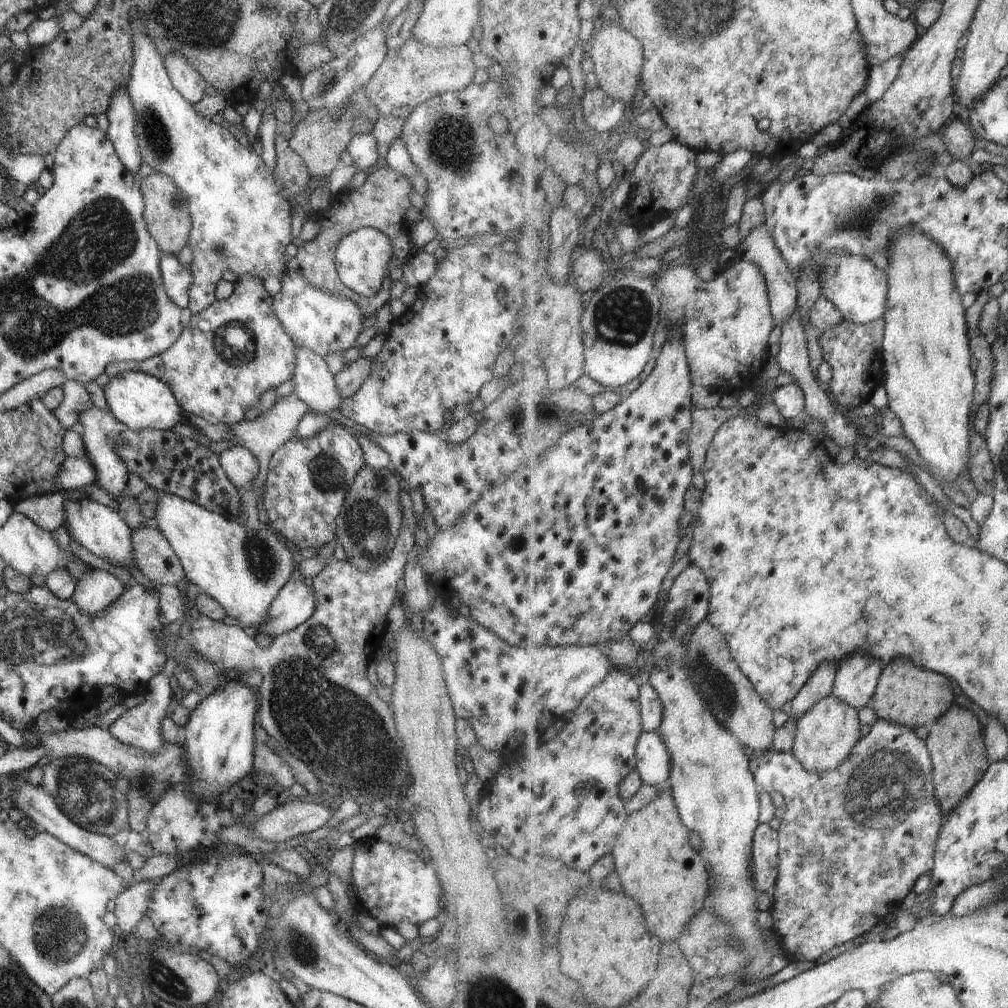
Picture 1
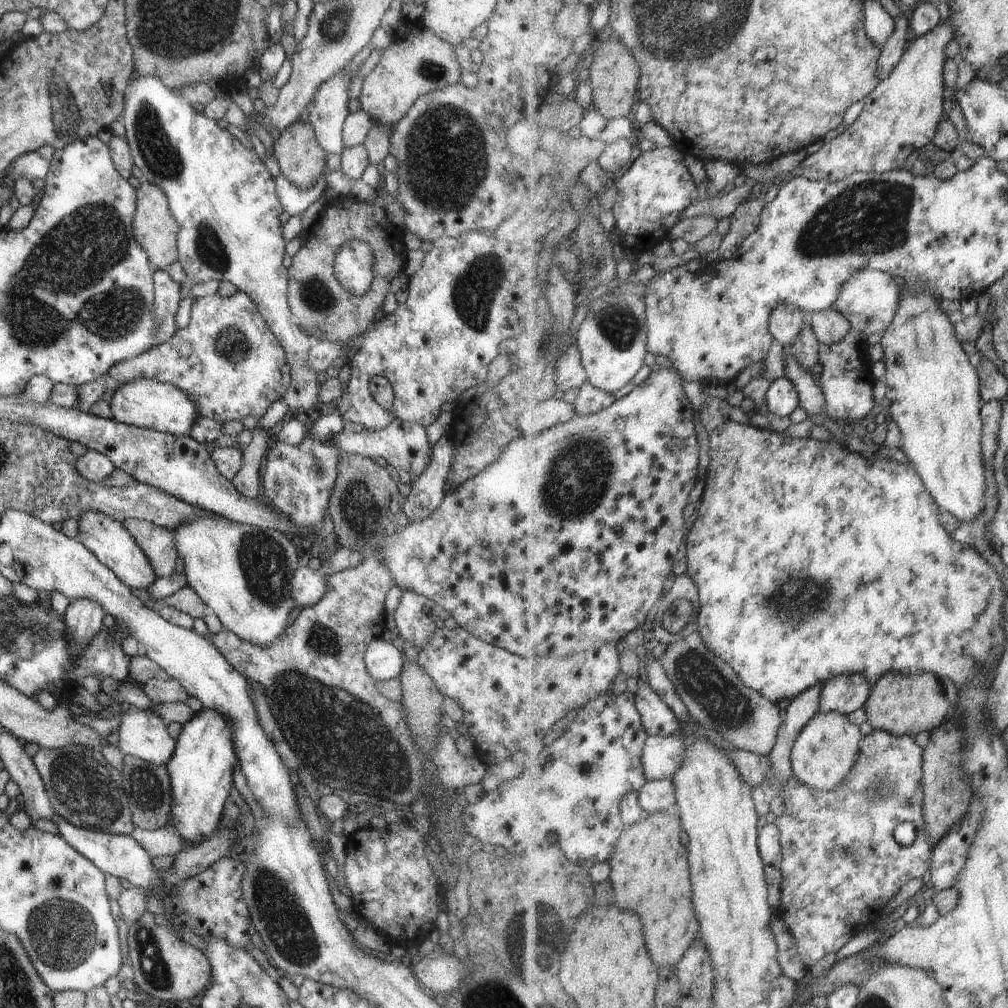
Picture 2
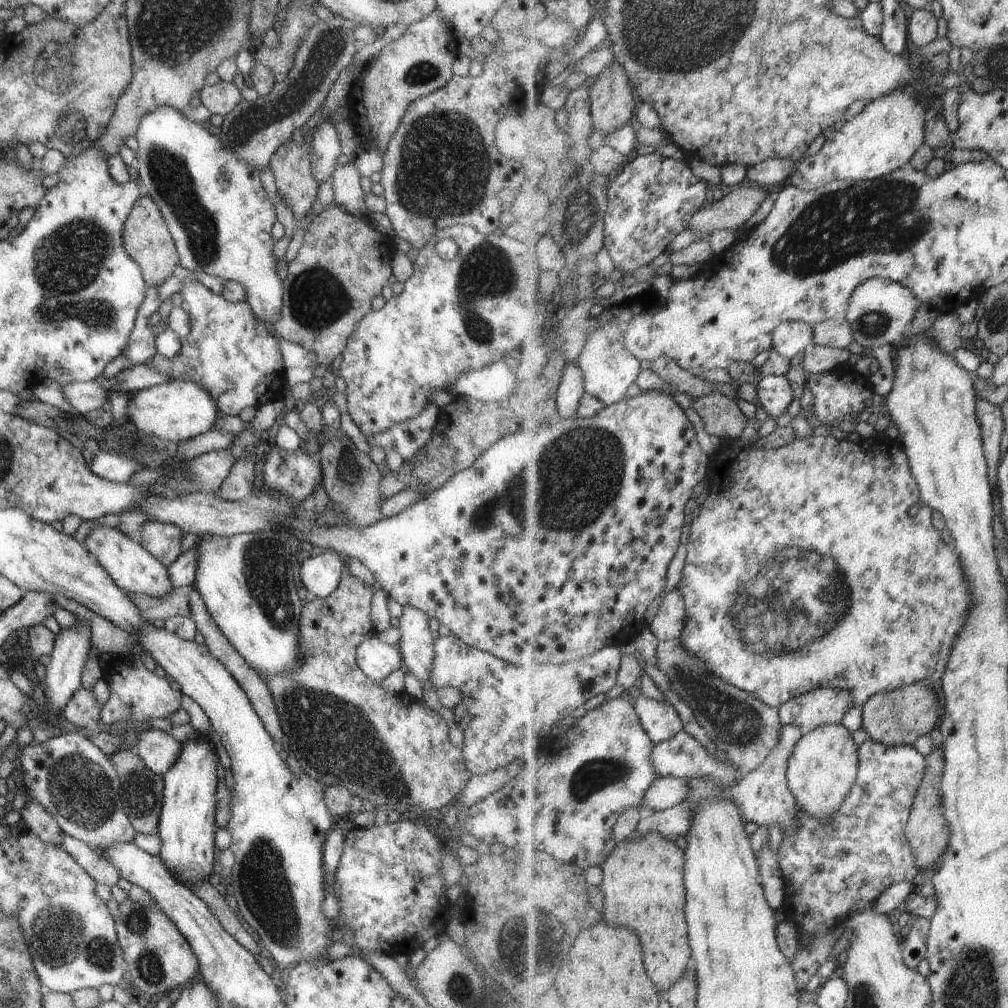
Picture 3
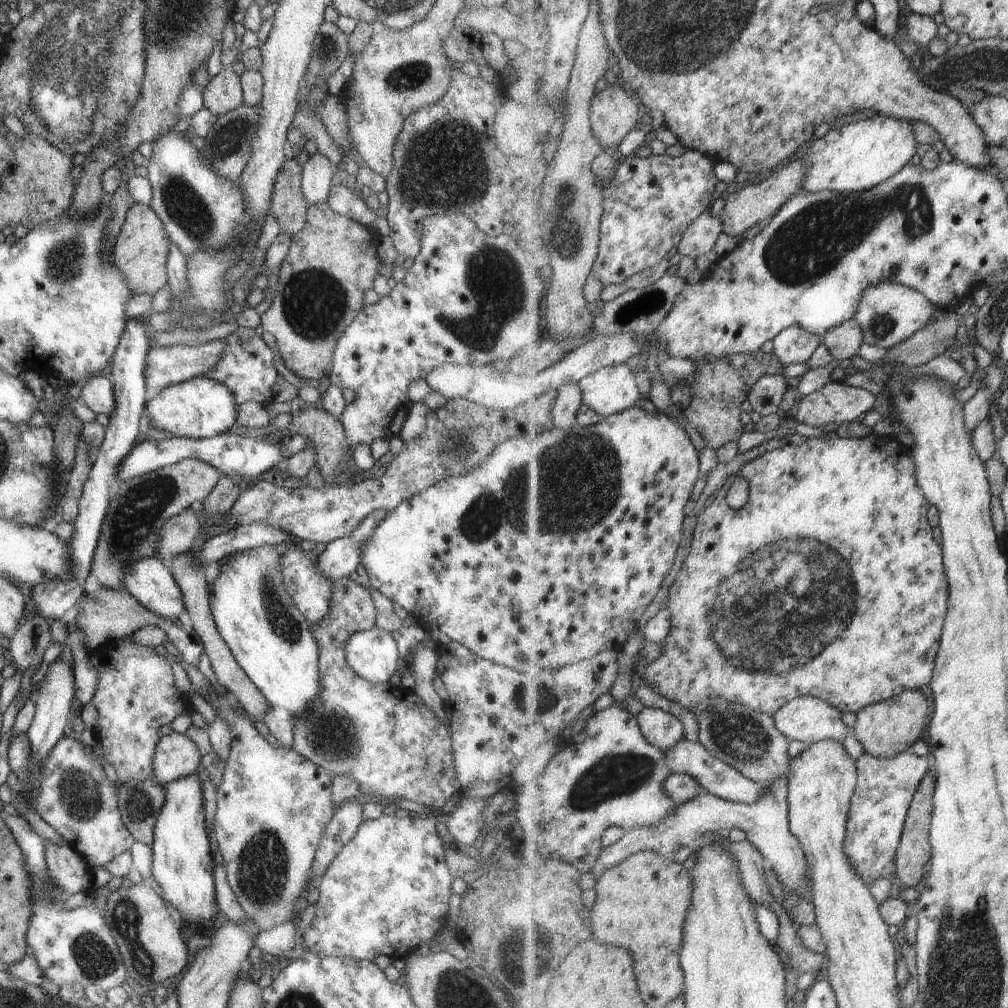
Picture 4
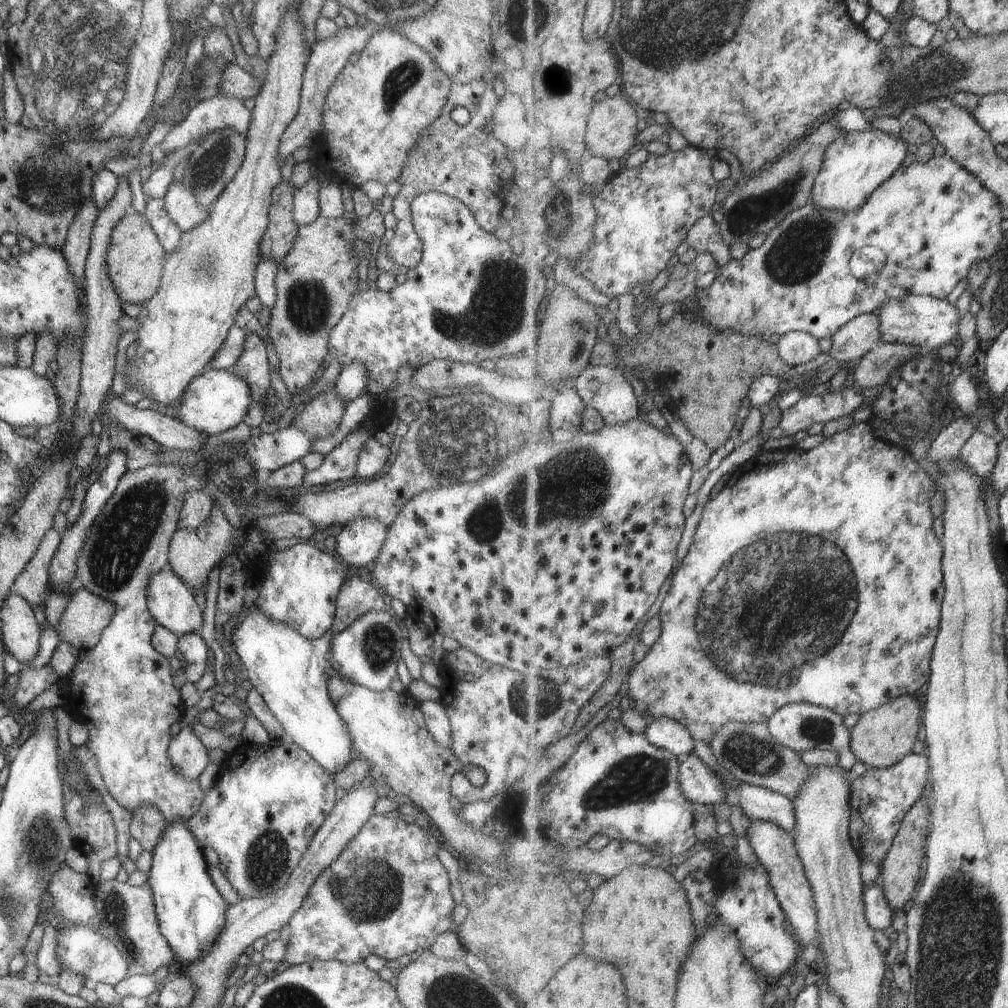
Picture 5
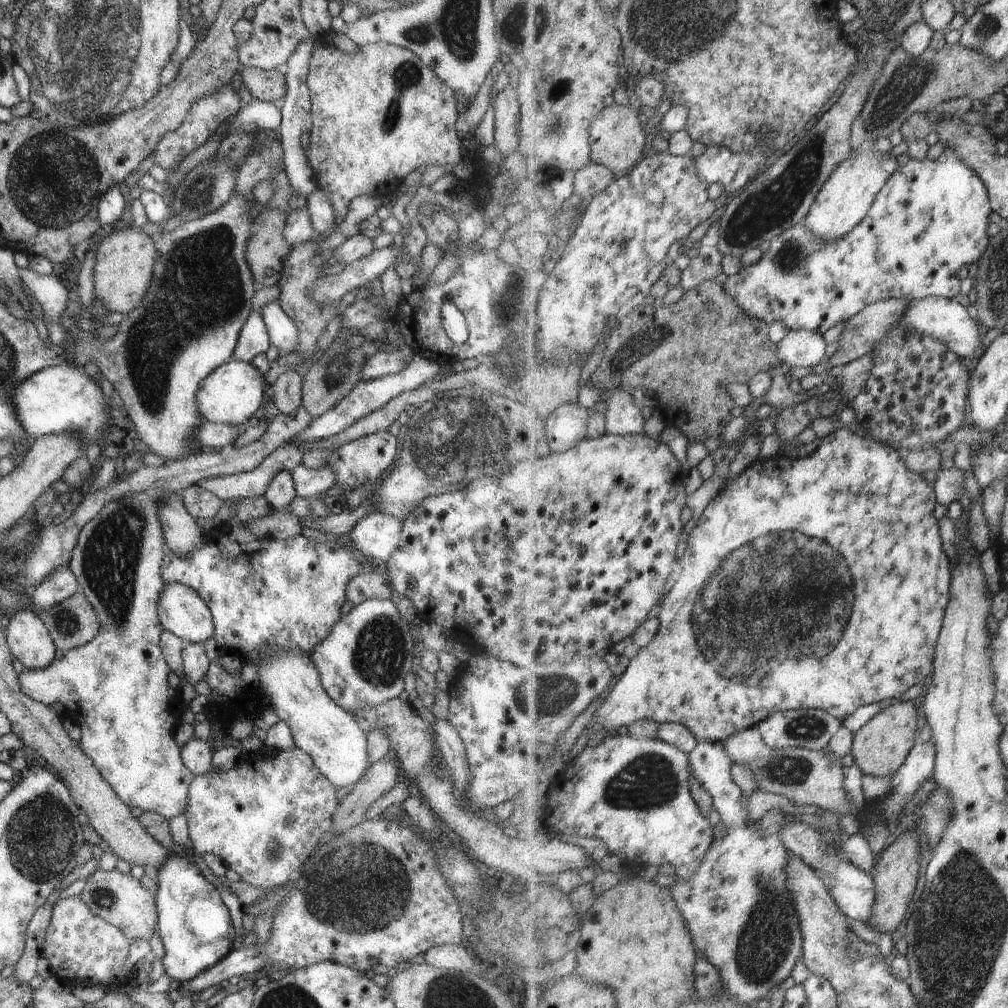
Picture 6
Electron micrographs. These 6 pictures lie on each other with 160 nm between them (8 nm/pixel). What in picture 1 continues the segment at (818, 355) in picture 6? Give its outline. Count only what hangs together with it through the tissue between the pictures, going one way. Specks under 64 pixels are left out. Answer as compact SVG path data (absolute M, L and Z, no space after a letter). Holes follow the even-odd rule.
M767 225L755 227L752 233L738 246L736 252L739 259L755 263L764 272L775 323L781 325L787 321L798 308L798 279L797 275L788 267L788 262L782 257Z

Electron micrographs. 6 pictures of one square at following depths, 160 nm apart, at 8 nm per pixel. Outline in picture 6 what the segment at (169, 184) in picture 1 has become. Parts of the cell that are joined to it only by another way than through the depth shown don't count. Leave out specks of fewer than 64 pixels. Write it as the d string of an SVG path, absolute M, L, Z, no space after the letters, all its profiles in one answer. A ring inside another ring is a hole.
M127 225L100 240L94 262L93 294L109 312L129 312L145 294L154 265L156 248L152 239L141 228Z

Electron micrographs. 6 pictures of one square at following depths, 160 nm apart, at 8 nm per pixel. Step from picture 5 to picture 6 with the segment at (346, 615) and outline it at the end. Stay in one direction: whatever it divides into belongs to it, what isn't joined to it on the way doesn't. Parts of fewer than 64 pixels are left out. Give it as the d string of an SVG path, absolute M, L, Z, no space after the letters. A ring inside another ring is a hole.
M373 571L352 576L345 585L344 593L352 606L367 599L395 599L387 578Z

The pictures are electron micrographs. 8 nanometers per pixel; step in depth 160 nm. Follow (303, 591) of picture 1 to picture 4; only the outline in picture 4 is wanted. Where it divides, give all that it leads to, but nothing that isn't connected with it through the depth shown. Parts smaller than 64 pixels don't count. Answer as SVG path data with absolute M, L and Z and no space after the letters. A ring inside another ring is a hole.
M383 510L374 511L359 522L350 536L328 543L317 558L316 570L326 580L333 582L342 577L359 576L360 547L388 514L389 512Z

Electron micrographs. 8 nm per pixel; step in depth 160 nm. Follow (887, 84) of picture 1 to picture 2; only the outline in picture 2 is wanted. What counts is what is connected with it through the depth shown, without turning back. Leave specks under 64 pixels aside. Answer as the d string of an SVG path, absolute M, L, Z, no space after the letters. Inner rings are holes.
M901 17L896 20L896 29L889 42L884 46L879 64L879 78L886 79L895 67L902 61L907 47L907 34L911 32L908 18Z

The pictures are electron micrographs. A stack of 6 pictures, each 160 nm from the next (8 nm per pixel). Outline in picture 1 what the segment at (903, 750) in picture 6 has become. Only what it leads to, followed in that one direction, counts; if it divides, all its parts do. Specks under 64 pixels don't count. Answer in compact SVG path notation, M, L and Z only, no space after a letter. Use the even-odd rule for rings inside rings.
M894 658L882 670L871 706L879 719L887 719L914 729L923 725L932 726L940 716L951 709L955 704L953 700L955 696L951 680L947 676L913 666L913 662L907 658Z

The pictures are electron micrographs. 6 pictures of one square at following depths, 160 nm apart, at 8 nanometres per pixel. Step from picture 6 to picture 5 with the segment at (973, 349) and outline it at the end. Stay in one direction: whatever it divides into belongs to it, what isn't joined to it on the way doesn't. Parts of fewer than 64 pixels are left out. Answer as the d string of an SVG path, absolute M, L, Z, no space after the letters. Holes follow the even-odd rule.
M912 294L903 300L887 301L875 314L881 323L882 342L919 345L924 350L938 353L941 345L953 345L959 334L959 312L946 299Z

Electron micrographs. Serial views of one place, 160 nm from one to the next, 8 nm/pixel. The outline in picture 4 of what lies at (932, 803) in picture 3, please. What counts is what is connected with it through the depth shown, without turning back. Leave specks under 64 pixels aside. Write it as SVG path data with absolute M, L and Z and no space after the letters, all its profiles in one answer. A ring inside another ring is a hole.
M929 773L928 777L921 782L920 789L916 797L913 798L912 807L908 811L908 819L905 822L903 837L901 838L900 849L896 855L896 874L894 875L900 882L902 888L913 888L923 881L923 870L925 864L933 857L932 843L929 840L929 832L932 830L933 802L936 794L936 776Z

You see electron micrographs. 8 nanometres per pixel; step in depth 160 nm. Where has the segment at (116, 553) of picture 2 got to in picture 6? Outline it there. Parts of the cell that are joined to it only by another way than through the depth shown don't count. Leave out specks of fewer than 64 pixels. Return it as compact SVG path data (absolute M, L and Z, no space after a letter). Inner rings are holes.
M165 583L156 602L161 626L188 643L205 642L212 637L214 624L207 605L188 586Z

